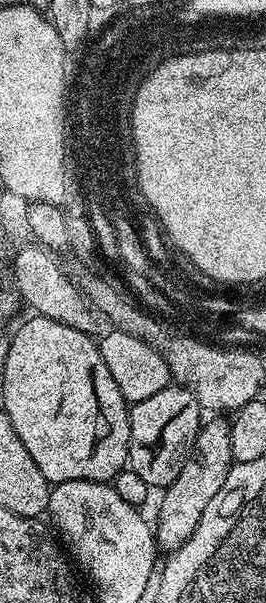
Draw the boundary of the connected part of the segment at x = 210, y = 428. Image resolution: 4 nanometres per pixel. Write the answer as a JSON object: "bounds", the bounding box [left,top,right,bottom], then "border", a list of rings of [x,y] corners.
{"bounds":[153,421,233,551],"border":[[[211,421],[200,428],[195,447],[188,457],[181,475],[172,485],[166,486],[164,499],[158,520],[153,525],[153,532],[160,550],[174,551],[190,539],[193,531],[197,531],[197,523],[201,523],[201,515],[205,515],[205,507],[213,500],[213,495],[221,491],[225,479],[233,464],[229,451],[230,424],[224,421]]]}

